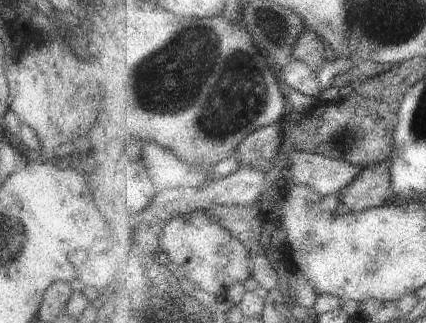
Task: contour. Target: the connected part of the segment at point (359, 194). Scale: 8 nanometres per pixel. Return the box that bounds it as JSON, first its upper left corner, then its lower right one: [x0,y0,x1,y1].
[338,162,396,212]

